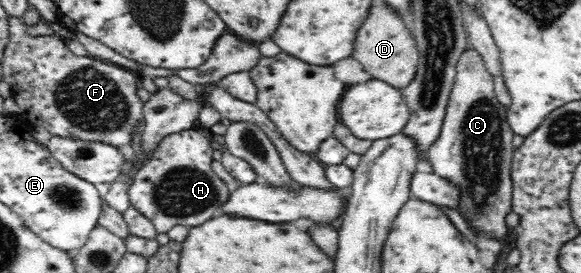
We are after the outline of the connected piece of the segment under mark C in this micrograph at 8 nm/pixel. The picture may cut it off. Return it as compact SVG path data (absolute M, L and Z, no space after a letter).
M463 51L443 117L439 139L429 147L429 169L459 188L459 211L477 234L495 232L500 241L511 233L505 216L512 211L512 157L514 131L507 122L506 107L493 92L493 76L478 51Z

